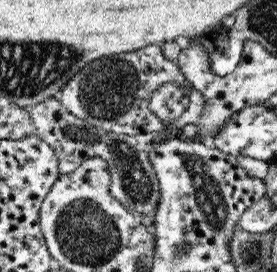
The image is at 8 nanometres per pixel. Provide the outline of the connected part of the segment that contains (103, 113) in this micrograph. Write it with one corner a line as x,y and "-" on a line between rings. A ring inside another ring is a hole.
147,45
137,51
123,52
101,57
81,69
60,92
60,103
71,115
89,122
94,129
99,127
105,132
135,136
139,134
157,134
170,127
169,121
160,119
149,107
151,93
157,91
163,83
182,85
189,92
189,106
186,112
175,119
171,128
177,133
187,124
197,124
203,111
205,101
202,93
195,89
185,73
181,72
180,65
165,57
162,46

